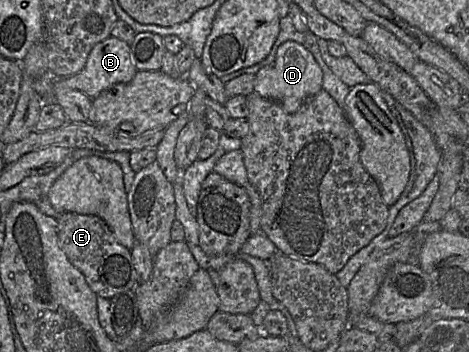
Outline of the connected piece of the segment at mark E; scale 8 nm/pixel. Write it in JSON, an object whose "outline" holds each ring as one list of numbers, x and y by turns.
{"outline":[[71,212,61,213,57,220,57,234,60,248,70,263,84,276,90,289,99,297,112,297,134,290,140,283,136,273,131,250,123,246,98,216]]}

